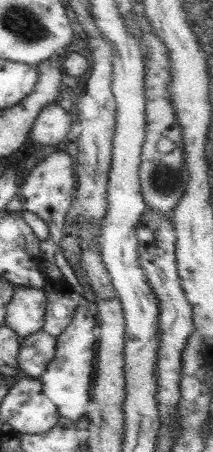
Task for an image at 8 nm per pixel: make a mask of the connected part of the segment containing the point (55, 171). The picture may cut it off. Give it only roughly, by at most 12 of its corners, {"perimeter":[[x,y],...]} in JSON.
{"perimeter":[[57,150],[17,191],[23,209],[42,219],[50,237],[44,262],[60,251],[76,193],[72,157]]}

